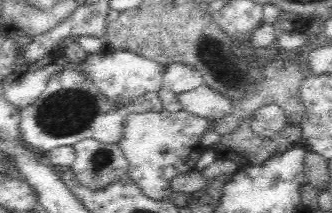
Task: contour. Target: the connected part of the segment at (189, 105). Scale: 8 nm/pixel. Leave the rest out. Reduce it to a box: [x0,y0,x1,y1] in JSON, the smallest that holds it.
[176,83,230,121]

